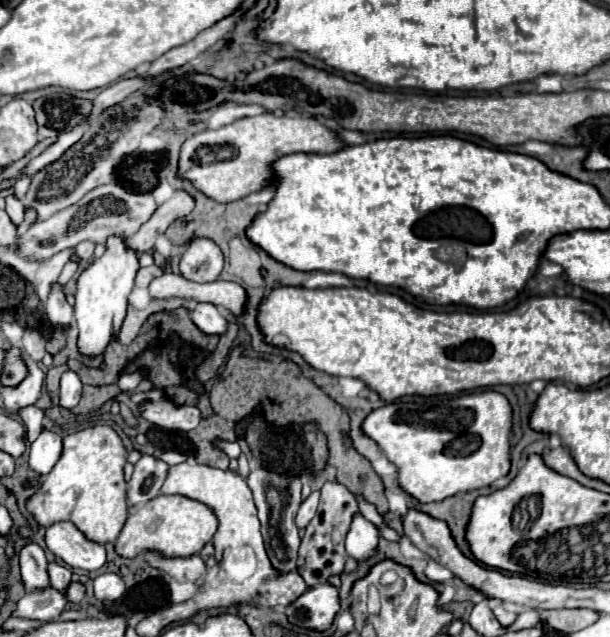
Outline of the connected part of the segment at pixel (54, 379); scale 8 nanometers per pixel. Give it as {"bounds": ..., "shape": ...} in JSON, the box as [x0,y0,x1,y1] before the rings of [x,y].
{"bounds":[46,366,68,392],"shape":[[[56,366],[56,368],[50,368],[48,374],[46,374],[46,388],[48,392],[56,392],[58,390],[58,384],[60,384],[60,376],[68,370],[68,366]]]}

